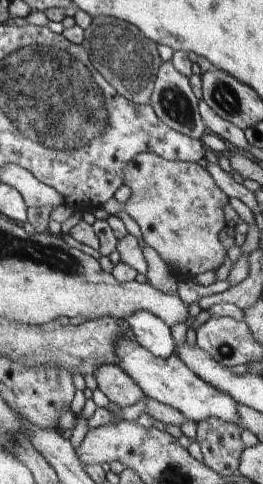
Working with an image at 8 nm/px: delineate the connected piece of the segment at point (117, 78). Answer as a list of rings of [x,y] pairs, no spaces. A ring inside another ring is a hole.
[[[106,16],[92,17],[92,24],[84,31],[82,48],[92,60],[92,66],[121,95],[136,105],[149,105],[155,89],[155,80],[164,64],[160,44],[140,34],[136,26]],[[98,56],[102,60],[98,60]]]

